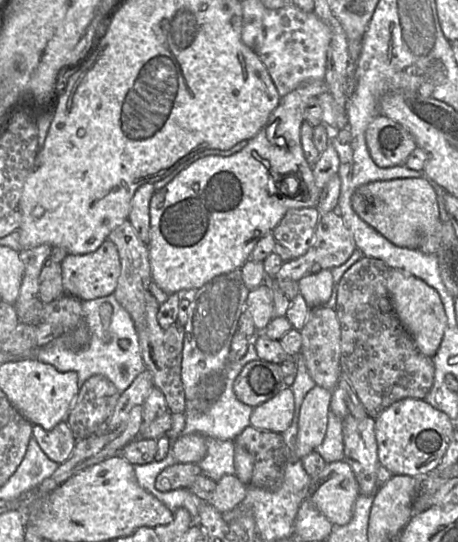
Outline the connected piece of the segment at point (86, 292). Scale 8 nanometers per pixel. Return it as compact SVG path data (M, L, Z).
M106 239L94 252L75 255L68 254L61 262L63 287L65 294L76 297L81 301L93 300L112 295L116 289L121 263L116 245Z

